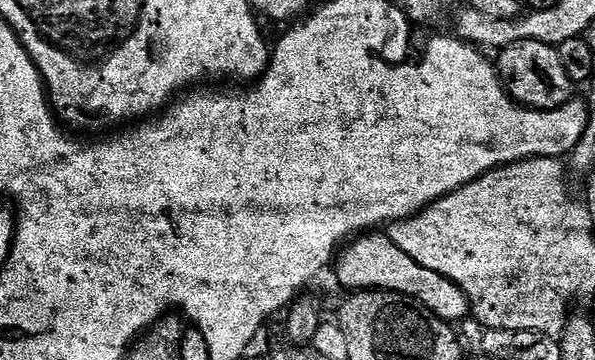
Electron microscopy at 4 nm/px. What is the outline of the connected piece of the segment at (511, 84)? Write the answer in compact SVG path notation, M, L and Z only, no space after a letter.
M524 39L501 49L496 58L497 72L508 95L525 108L549 112L561 108L574 98L576 85L562 65L560 51L555 45Z

